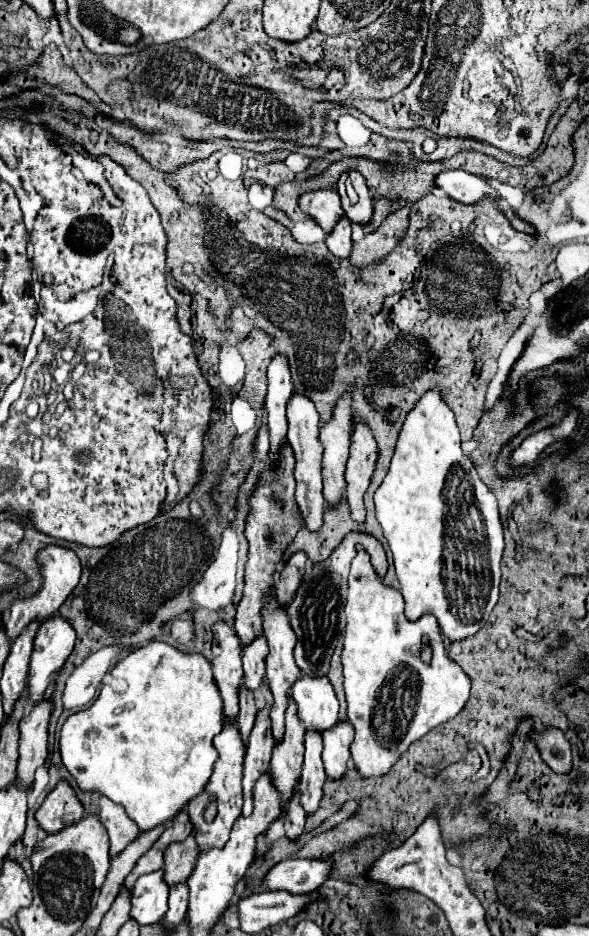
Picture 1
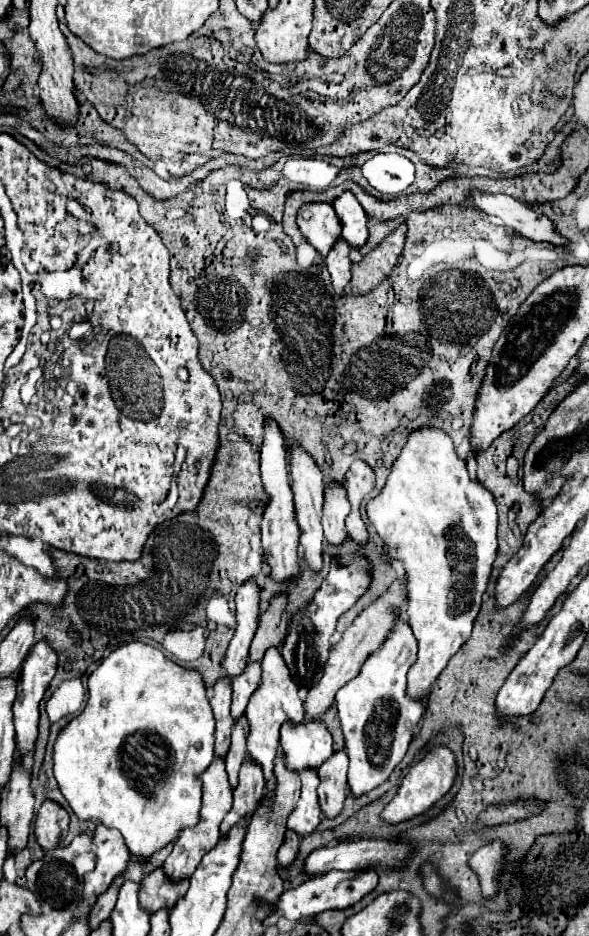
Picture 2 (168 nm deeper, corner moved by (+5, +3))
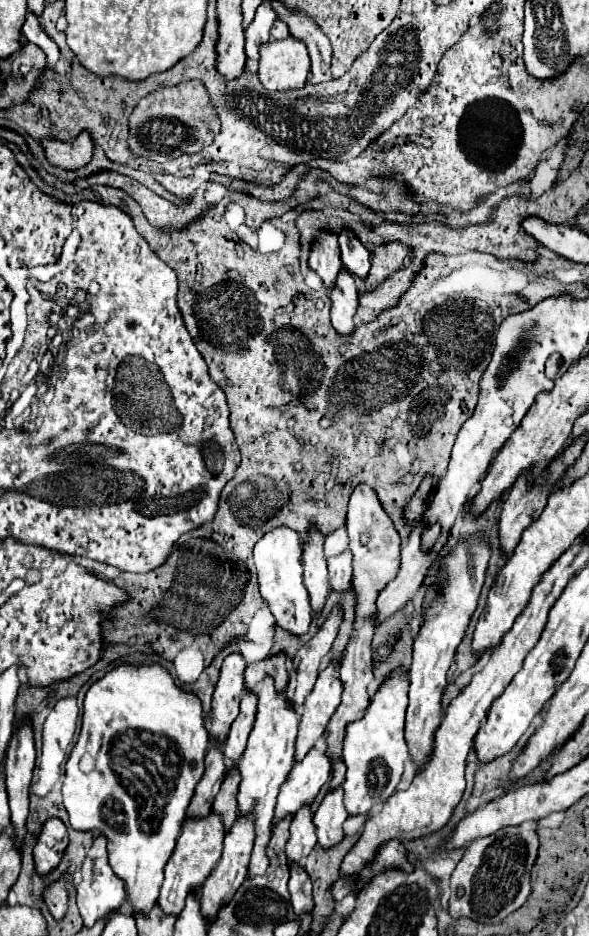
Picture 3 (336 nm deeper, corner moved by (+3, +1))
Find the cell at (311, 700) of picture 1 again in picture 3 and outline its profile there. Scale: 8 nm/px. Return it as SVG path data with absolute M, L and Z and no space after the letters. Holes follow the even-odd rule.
M314 747L302 761L296 761L290 769L290 775L280 787L274 823L286 817L288 813L294 815L304 803L312 803L320 787L326 783L328 775L330 761L324 749Z

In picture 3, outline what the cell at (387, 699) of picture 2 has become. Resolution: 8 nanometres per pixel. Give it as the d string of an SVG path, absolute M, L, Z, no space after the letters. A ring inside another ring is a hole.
M394 669L374 693L362 719L346 725L342 759L346 765L344 805L350 815L366 815L376 803L386 801L400 783L404 763L410 757L404 737L404 713L408 707L410 675L406 669Z

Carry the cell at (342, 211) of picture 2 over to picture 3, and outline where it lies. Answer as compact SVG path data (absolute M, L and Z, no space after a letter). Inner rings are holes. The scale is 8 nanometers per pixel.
M348 227L342 229L338 243L340 243L344 267L364 279L370 271L370 251L366 249L366 245Z

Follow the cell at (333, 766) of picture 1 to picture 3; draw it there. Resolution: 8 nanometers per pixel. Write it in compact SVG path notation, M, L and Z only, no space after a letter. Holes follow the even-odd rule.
M338 785L324 795L322 803L318 805L318 809L314 813L318 843L322 847L332 847L338 841L342 841L342 837L344 837L342 823L346 819L348 819L348 811L342 801L342 785Z

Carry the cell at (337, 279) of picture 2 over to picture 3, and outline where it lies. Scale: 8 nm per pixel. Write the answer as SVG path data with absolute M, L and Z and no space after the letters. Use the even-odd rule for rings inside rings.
M342 269L336 277L336 285L330 291L332 299L332 325L338 333L348 335L354 331L354 315L358 307L358 289L354 285L354 277L350 271Z

